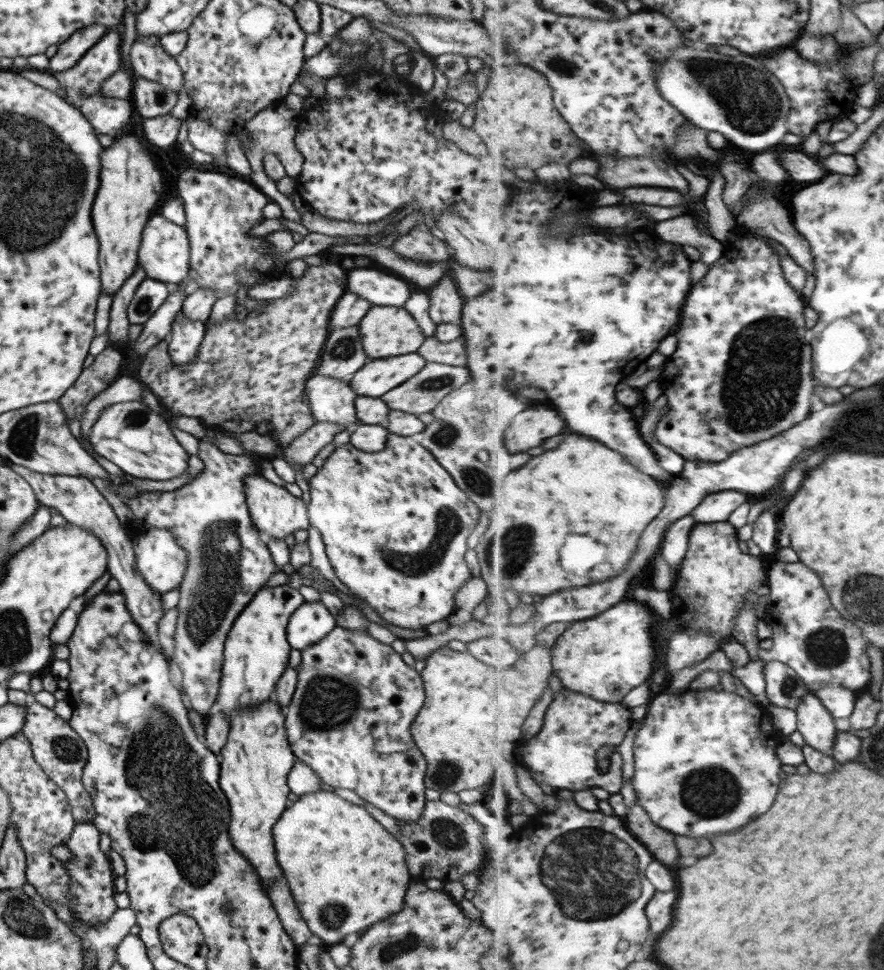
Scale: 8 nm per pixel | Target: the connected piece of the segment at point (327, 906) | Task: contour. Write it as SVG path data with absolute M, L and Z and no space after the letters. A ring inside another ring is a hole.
M321 788L315 792L298 796L295 801L289 803L280 814L280 817L275 821L272 826L272 837L275 849L275 856L277 856L277 864L281 866L281 872L287 880L287 886L291 890L291 896L295 900L295 906L297 910L301 910L301 918L305 920L305 924L309 926L310 932L320 938L322 946L326 947L343 940L347 934L353 934L353 932L361 933L368 926L371 926L373 922L379 922L387 916L397 914L402 909L404 903L404 896L408 884L412 881L410 874L408 873L407 865L405 864L405 851L400 842L397 842L396 838L393 838L392 834L385 832L383 827L364 809L362 806L355 806L342 797L335 795L333 790Z

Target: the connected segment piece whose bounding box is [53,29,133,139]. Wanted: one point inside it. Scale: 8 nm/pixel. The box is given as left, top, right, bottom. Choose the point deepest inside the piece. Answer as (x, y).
(108, 116)

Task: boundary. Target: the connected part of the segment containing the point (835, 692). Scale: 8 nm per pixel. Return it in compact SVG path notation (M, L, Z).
M837 683L825 685L814 692L835 718L850 717L855 710L859 693Z

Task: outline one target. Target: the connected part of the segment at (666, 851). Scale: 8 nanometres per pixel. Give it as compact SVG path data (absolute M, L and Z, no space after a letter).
M635 803L630 806L624 818L627 821L627 827L652 851L657 861L667 866L677 862L679 849L676 834L654 823L642 804Z

